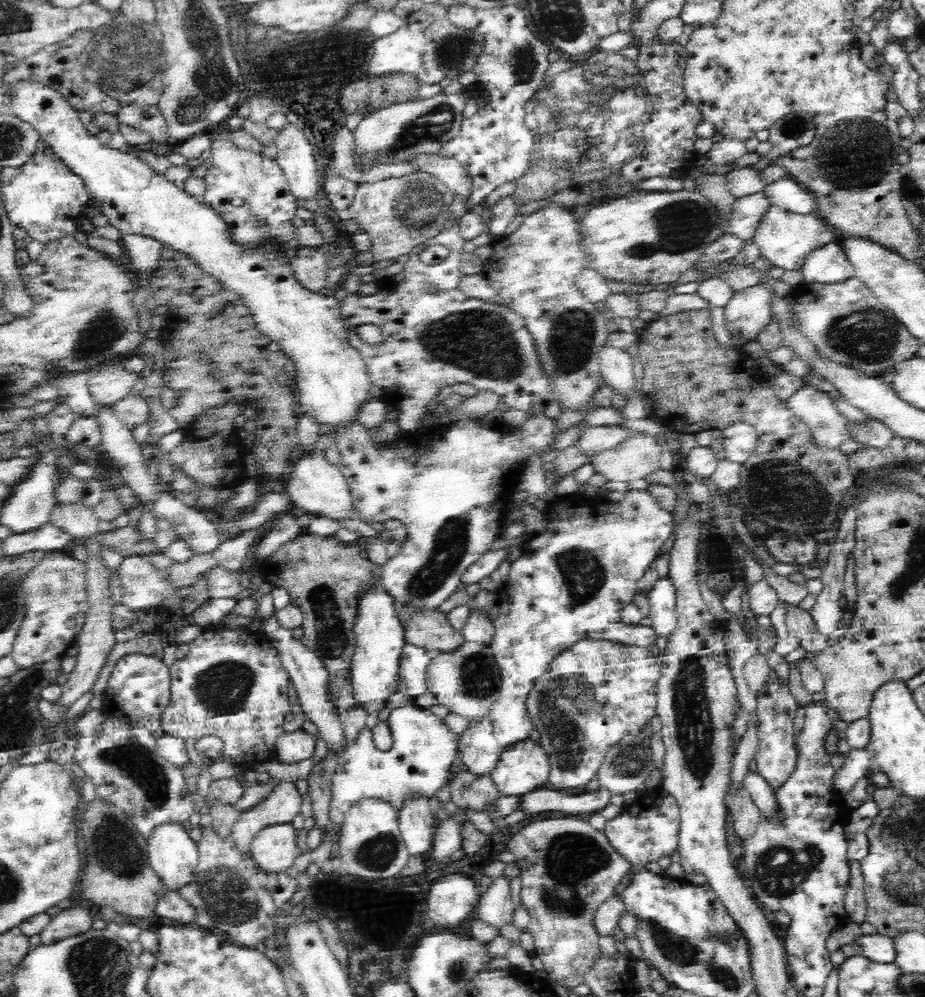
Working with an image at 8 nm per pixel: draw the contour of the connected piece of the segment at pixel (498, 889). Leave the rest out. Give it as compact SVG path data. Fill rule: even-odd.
M503 874L494 880L490 888L483 891L476 918L494 928L504 928L513 924L515 905L512 901L510 883L510 879Z

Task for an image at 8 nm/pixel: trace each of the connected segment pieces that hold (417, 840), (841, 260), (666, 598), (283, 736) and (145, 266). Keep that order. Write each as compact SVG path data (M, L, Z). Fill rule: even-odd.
M413 798L408 799L404 804L404 808L399 812L399 828L402 833L402 839L408 849L410 856L422 856L428 858L429 850L433 845L433 838L435 835L434 822L437 812L443 808L436 798Z
M832 241L813 250L802 265L804 283L834 284L855 276L854 266L848 260L839 241Z
M668 577L659 578L647 594L649 617L657 636L668 638L677 625L676 589Z
M303 729L295 732L282 732L275 743L274 758L282 764L292 764L311 759L315 751L315 738Z
M121 235L120 241L136 272L152 278L160 268L164 245L160 241L140 235Z

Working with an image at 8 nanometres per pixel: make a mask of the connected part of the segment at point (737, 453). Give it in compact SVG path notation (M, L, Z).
M734 423L721 431L724 437L725 458L730 462L744 464L754 452L757 443L756 428L748 423Z

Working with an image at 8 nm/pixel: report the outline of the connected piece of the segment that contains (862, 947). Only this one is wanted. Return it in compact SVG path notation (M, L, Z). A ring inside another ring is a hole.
M880 933L859 936L854 940L852 946L855 954L864 956L878 964L894 963L897 956L892 937L884 936Z

